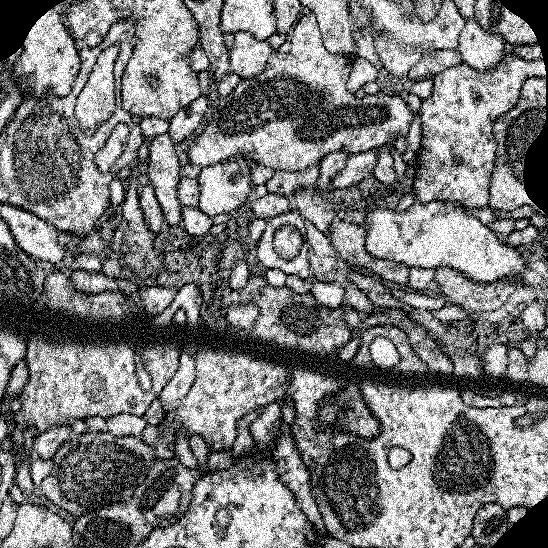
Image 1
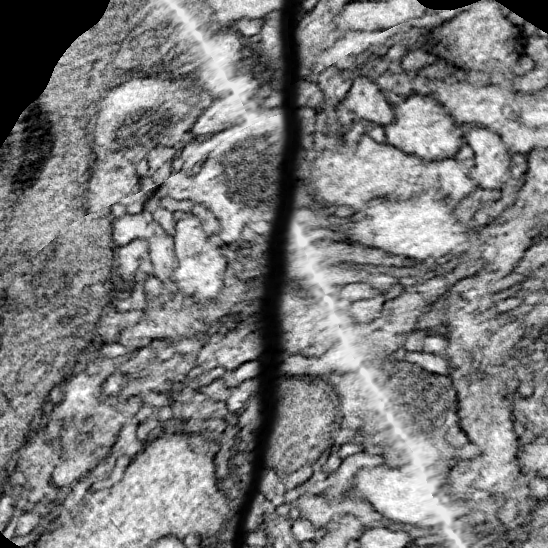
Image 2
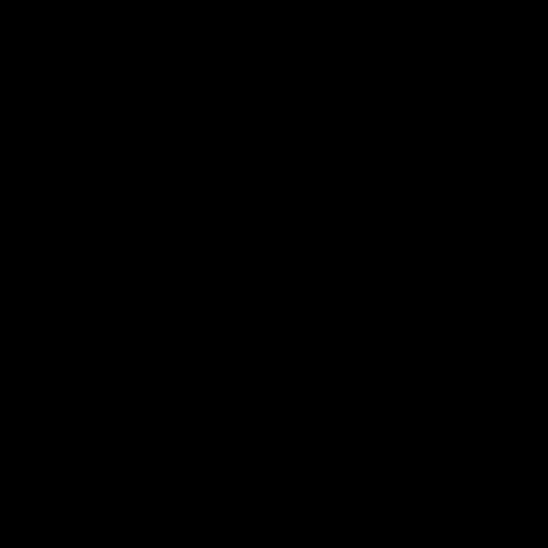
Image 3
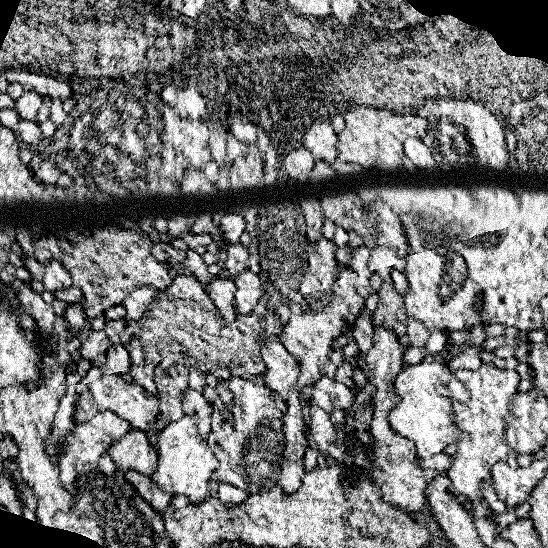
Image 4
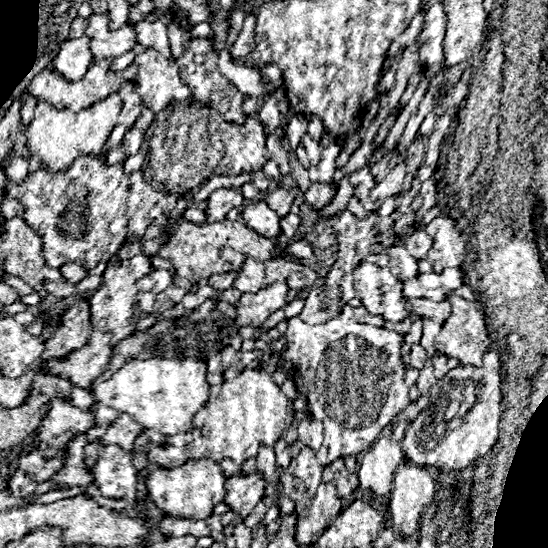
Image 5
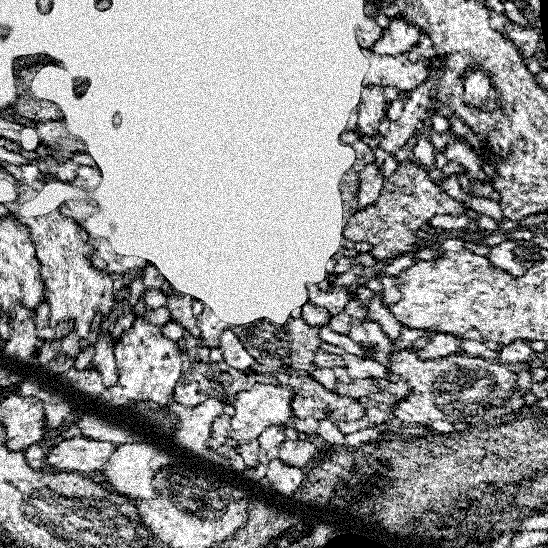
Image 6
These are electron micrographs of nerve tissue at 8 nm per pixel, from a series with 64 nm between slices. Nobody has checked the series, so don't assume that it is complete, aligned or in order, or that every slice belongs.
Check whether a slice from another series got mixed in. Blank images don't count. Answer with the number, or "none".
1

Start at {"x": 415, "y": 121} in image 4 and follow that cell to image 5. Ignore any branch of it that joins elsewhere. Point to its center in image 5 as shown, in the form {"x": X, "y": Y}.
{"x": 463, "y": 335}

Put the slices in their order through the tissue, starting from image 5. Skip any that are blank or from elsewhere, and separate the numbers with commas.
5, 2, 6, 4

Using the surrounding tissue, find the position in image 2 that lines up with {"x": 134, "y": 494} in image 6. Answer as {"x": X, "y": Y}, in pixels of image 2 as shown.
{"x": 168, "y": 88}

